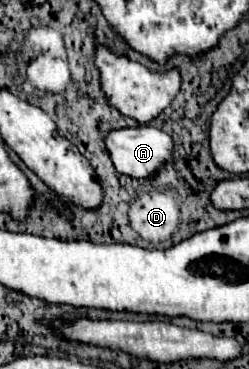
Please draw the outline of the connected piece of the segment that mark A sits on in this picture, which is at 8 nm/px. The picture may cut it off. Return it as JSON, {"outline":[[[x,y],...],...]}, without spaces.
{"outline":[[[136,126],[136,128],[122,128],[112,130],[106,138],[106,148],[112,156],[112,162],[120,174],[132,178],[154,178],[158,170],[172,160],[172,146],[174,140],[164,130],[152,126]]]}

